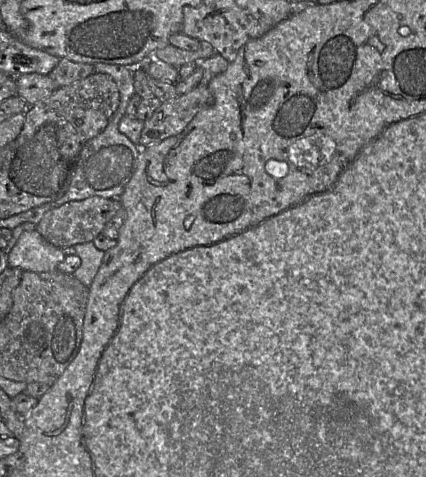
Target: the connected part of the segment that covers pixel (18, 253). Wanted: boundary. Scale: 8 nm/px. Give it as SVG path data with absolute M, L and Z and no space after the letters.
M36 230L24 231L10 252L8 266L35 273L51 272L65 258L61 248L46 241Z

